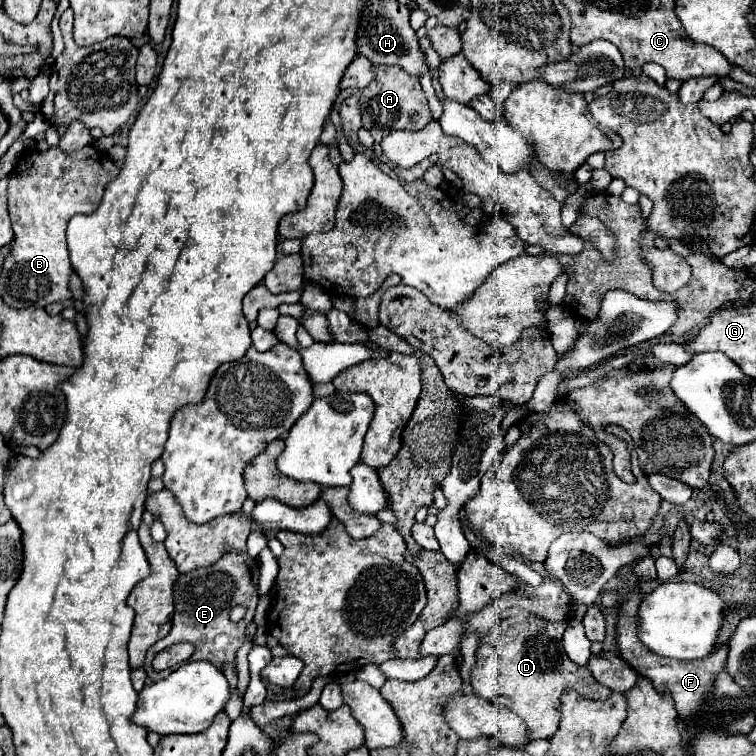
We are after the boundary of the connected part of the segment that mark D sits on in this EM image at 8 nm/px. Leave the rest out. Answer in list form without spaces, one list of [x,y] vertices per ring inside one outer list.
[[[509,608],[491,628],[489,640],[479,646],[477,662],[471,670],[471,686],[475,694],[521,716],[533,738],[551,738],[557,732],[561,722],[561,696],[565,690],[575,688],[583,698],[595,700],[607,700],[613,694],[609,688],[593,680],[587,666],[577,666],[567,658],[561,644],[565,626],[567,622],[539,622],[539,618],[529,616],[527,610]]]

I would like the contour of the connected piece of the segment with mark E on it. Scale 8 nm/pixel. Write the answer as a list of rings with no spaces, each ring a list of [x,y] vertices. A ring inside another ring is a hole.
[[[225,554],[217,566],[193,570],[189,574],[179,574],[175,582],[175,614],[173,614],[173,628],[171,632],[155,642],[145,656],[145,672],[147,676],[157,682],[161,678],[168,676],[168,670],[155,672],[151,668],[153,656],[177,642],[191,642],[195,646],[195,652],[190,661],[206,660],[215,664],[217,668],[223,662],[235,662],[235,654],[245,642],[245,630],[249,626],[249,620],[253,620],[253,612],[257,606],[257,586],[259,586],[259,564],[255,560],[249,560],[247,554]],[[237,604],[247,606],[247,614],[243,622],[231,622],[229,620],[229,610]]]

